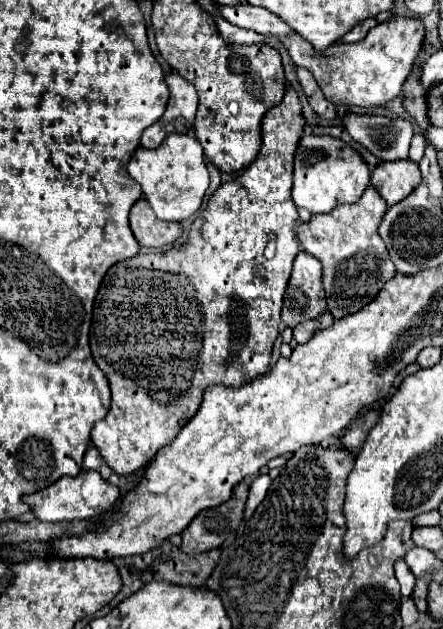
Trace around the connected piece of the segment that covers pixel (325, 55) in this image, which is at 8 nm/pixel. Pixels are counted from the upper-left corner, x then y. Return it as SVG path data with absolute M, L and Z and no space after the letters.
M394 16L388 22L380 22L374 26L364 40L354 46L346 46L346 42L334 44L326 50L314 50L302 36L286 36L286 40L278 38L290 52L296 66L306 68L316 82L320 84L326 100L332 104L342 104L346 108L378 108L394 100L406 76L412 70L414 56L424 40L424 24L418 18L402 18Z

